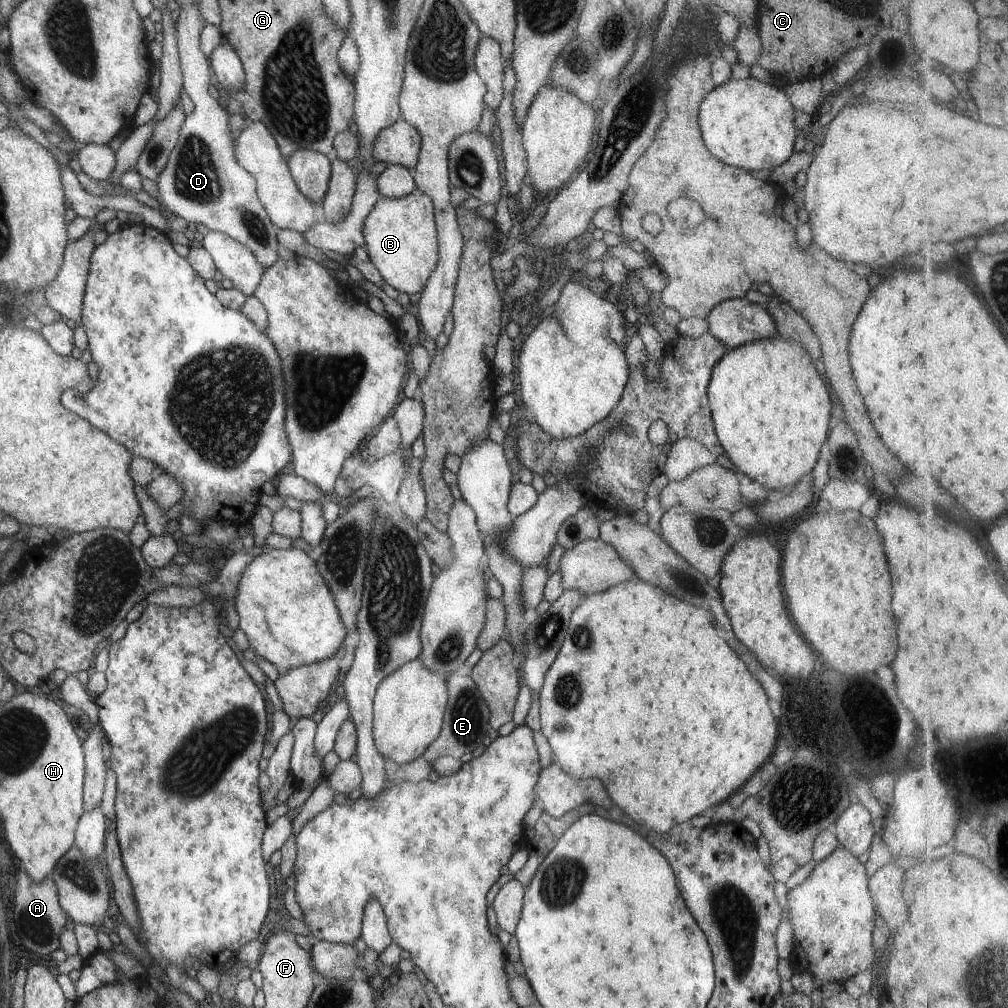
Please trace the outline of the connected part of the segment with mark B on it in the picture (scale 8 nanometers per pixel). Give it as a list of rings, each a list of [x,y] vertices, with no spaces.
[[[411,191],[401,198],[380,195],[371,212],[363,219],[364,248],[375,270],[385,283],[409,296],[420,294],[437,264],[437,232],[429,196]]]

